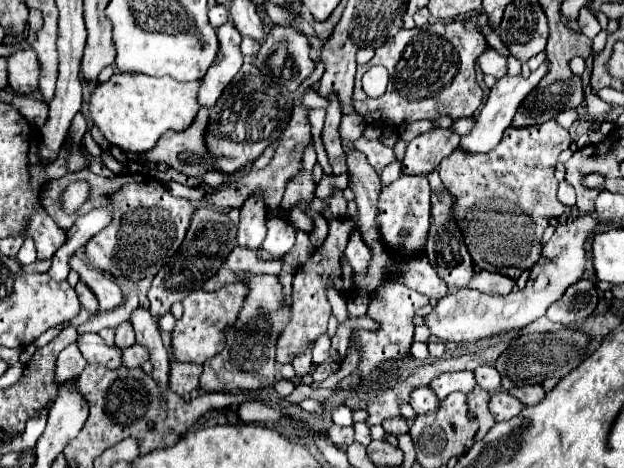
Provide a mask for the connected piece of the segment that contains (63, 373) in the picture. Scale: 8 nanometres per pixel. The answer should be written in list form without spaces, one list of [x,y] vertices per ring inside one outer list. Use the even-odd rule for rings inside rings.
[[[72,343],[58,357],[58,363],[56,363],[56,381],[64,383],[70,377],[78,377],[84,367],[86,367],[86,359],[82,357],[78,345]]]

